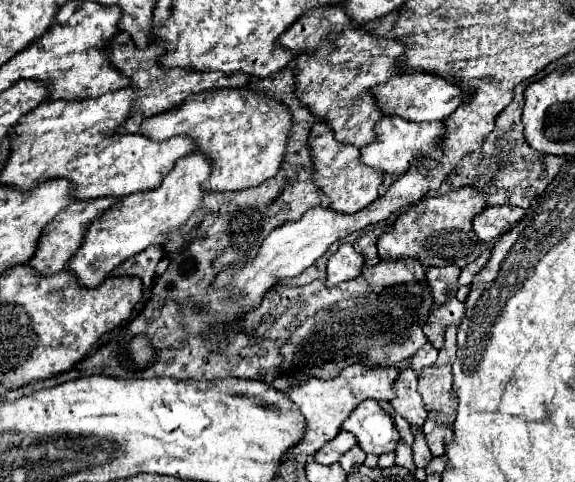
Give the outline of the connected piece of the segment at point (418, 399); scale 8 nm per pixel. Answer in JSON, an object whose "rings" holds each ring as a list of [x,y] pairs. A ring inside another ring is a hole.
{"rings":[[[408,360],[398,362],[398,378],[392,384],[394,398],[390,400],[392,408],[402,414],[408,422],[422,426],[428,410],[422,402],[422,396],[416,392],[416,372],[410,368]]]}

